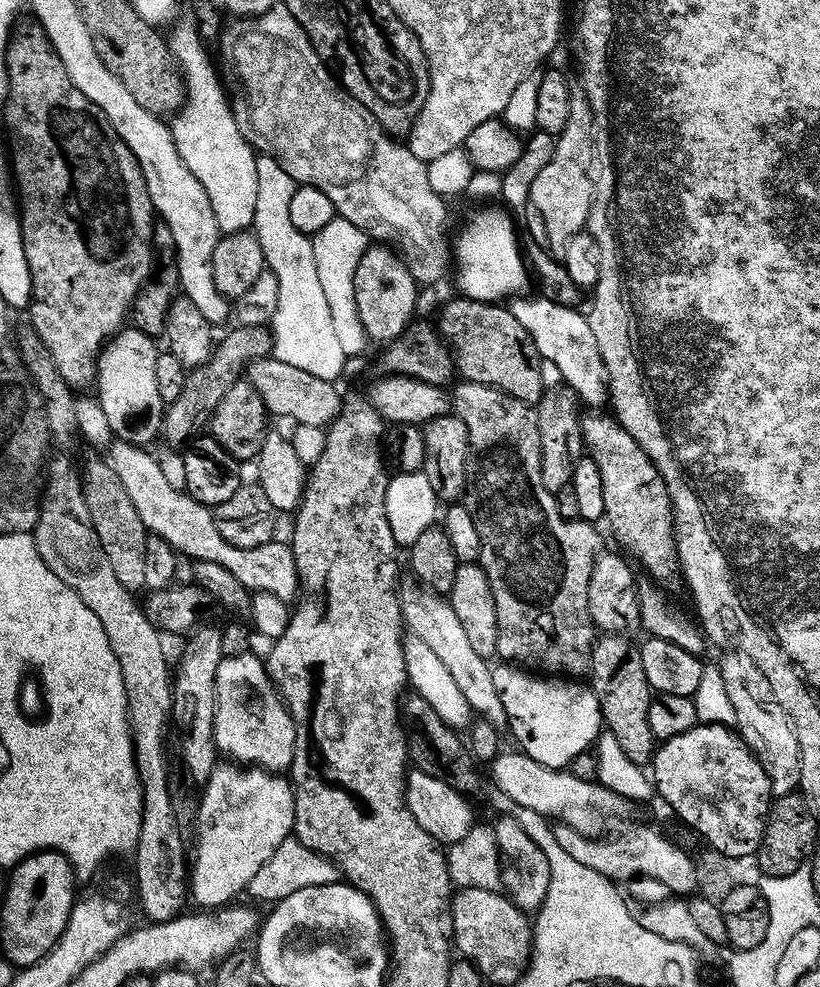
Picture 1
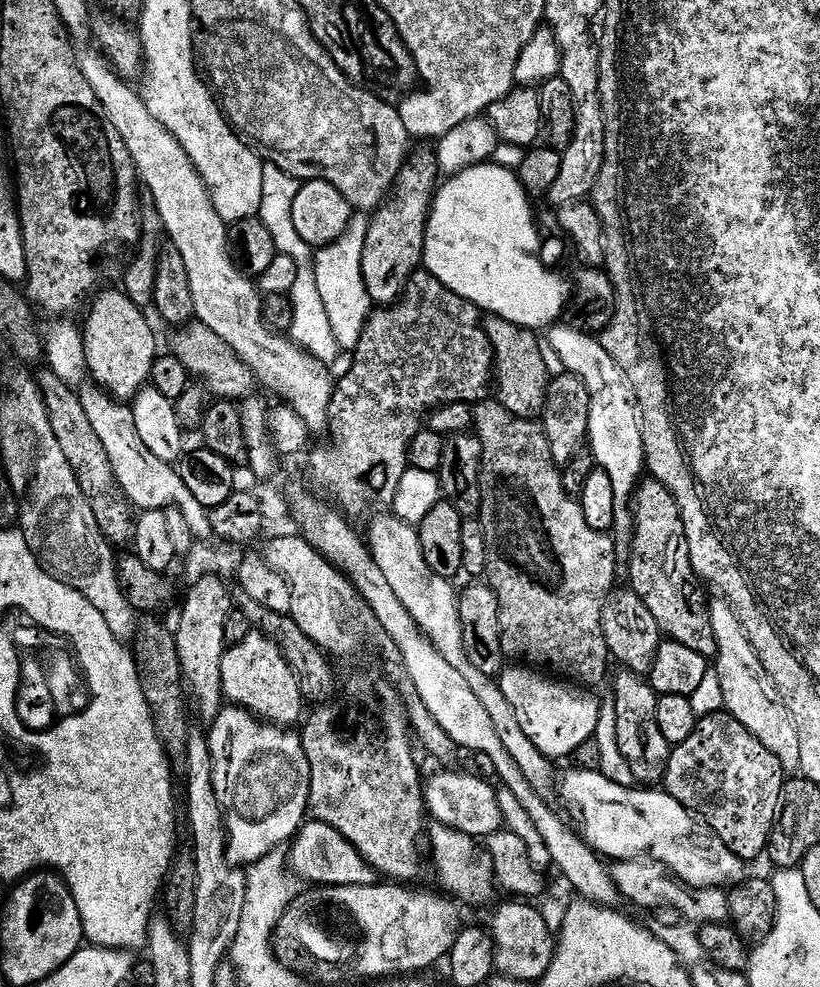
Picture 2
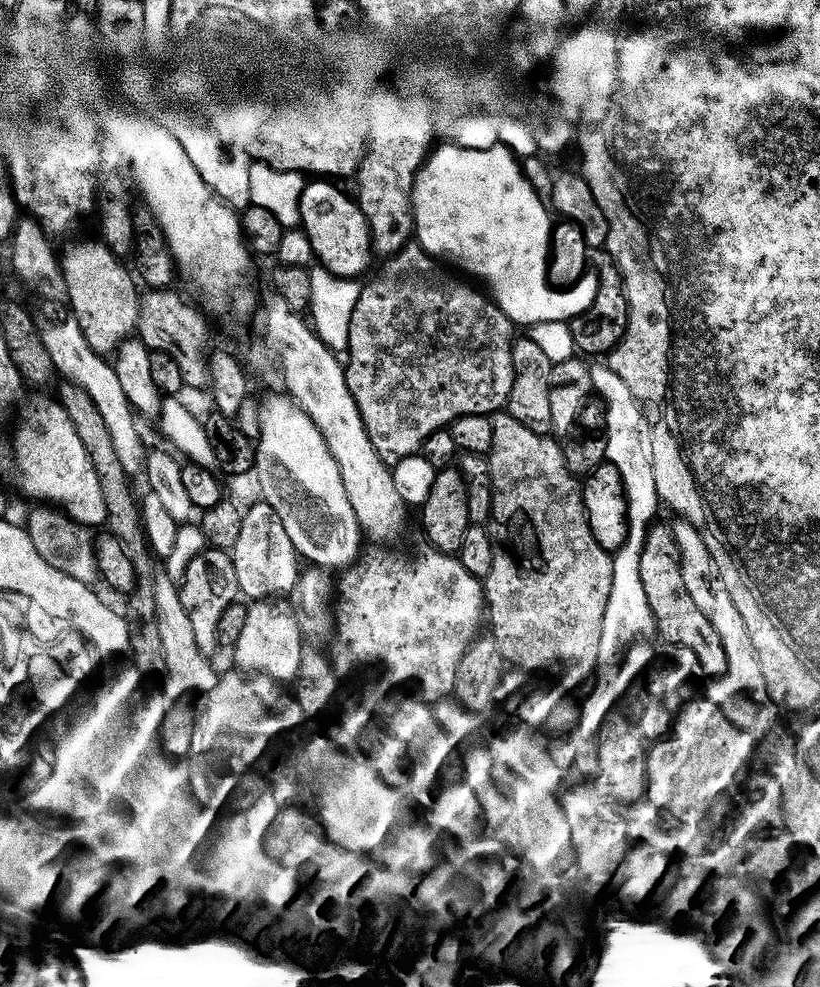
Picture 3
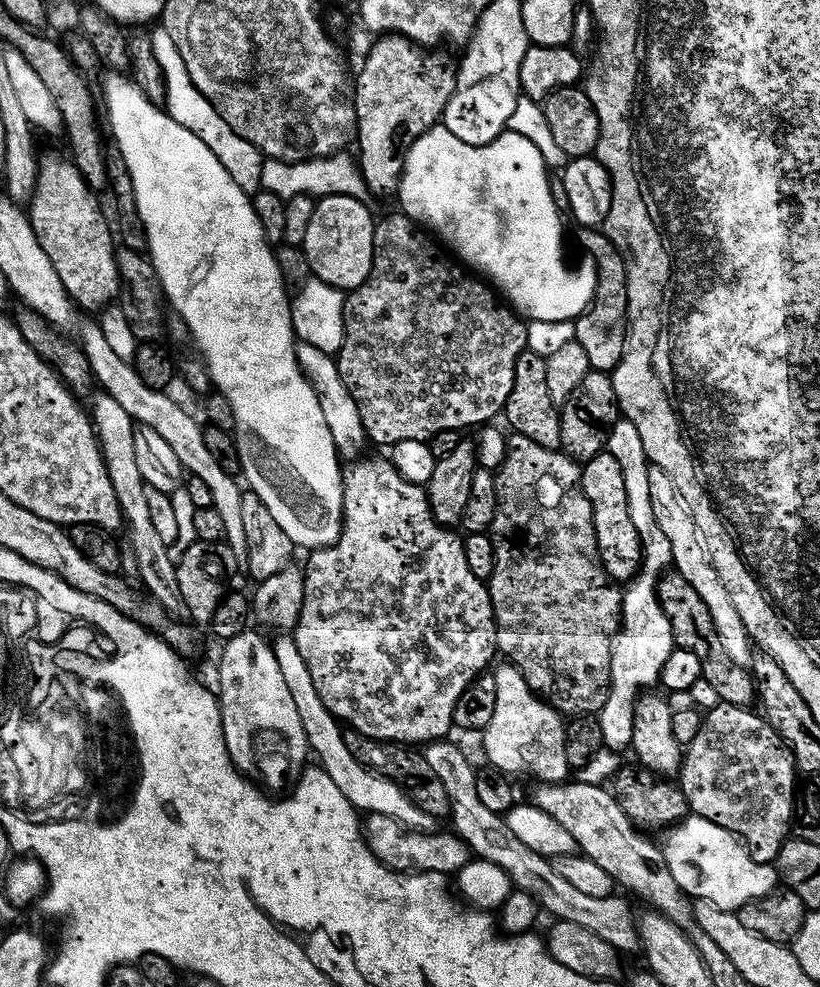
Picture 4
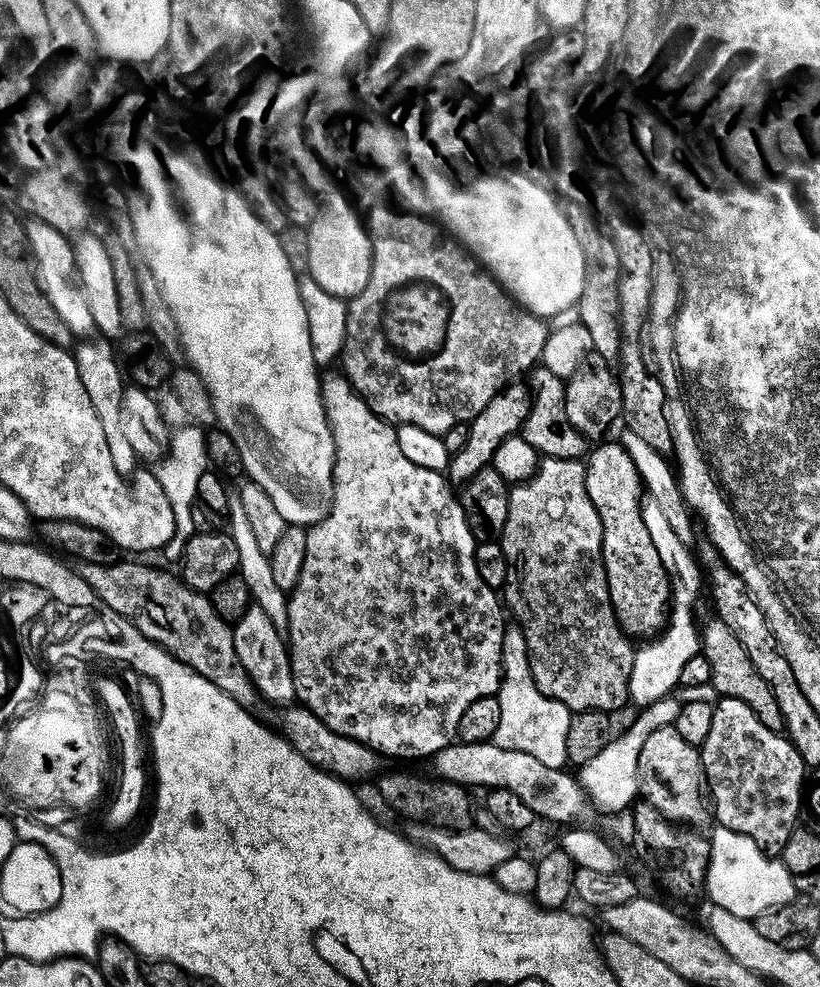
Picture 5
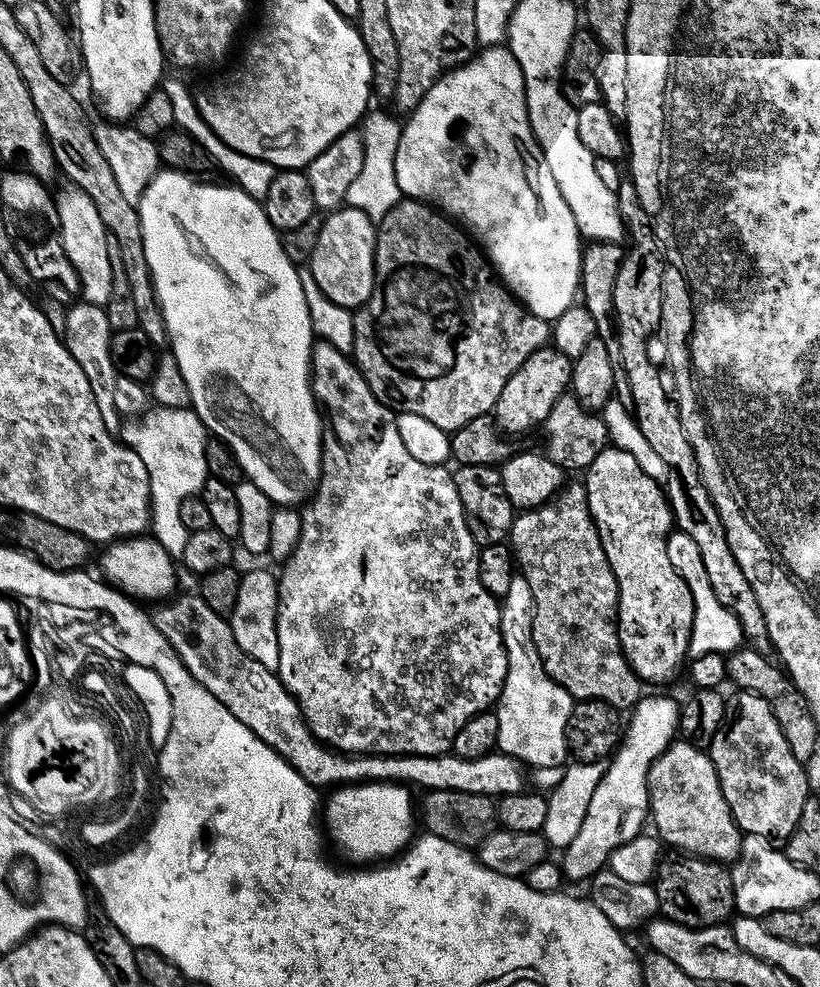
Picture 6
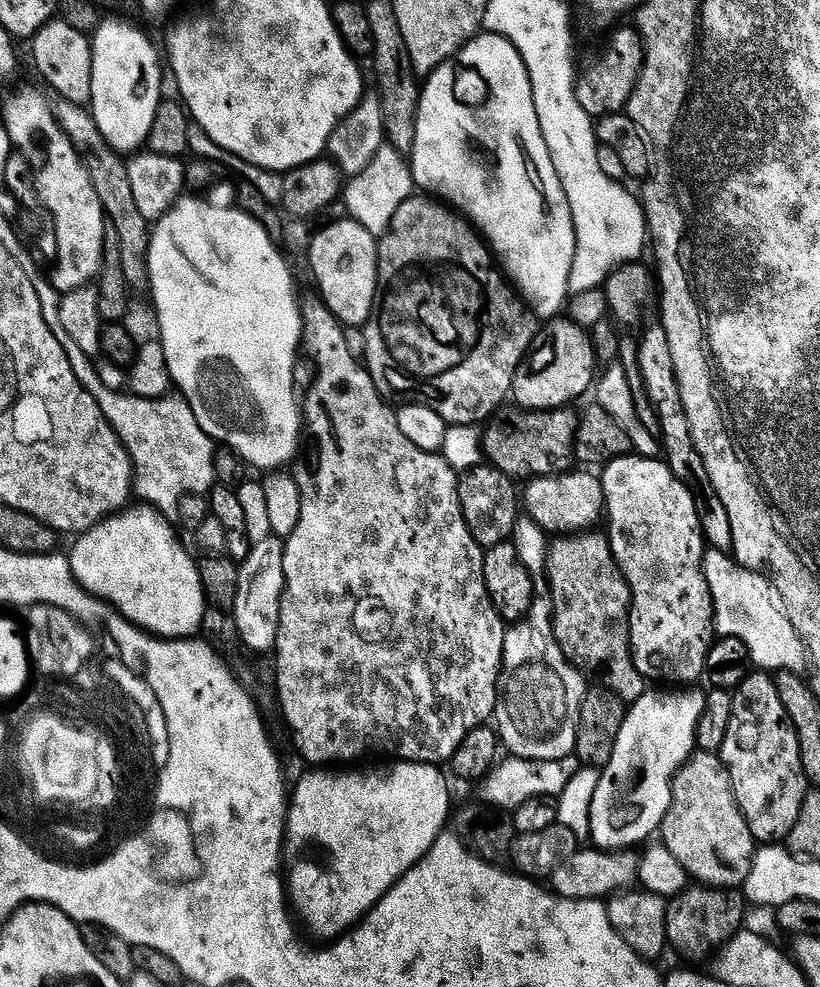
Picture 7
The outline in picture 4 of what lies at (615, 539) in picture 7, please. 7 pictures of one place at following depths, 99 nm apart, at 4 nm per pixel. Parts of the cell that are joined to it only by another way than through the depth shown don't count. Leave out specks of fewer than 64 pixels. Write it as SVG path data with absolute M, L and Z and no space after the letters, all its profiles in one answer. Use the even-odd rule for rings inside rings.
M606 450L598 453L582 464L580 485L592 507L596 547L600 550L600 560L604 563L604 569L613 581L631 580L642 563L642 549L640 535L630 518L626 502L626 482L622 482L622 470L618 462Z

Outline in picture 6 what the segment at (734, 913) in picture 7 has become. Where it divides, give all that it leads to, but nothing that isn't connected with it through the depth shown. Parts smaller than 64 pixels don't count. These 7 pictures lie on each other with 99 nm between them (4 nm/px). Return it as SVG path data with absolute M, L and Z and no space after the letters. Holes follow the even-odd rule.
M687 854L679 858L681 860L665 859L656 869L654 887L658 894L659 915L663 919L685 924L688 928L723 925L733 915L736 906L731 871L714 860L701 860Z

